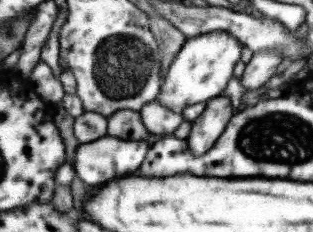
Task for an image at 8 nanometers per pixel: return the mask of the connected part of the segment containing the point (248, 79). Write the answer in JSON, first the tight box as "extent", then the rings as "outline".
{"extent":[239,51,283,90],"outline":[[[274,51],[255,52],[251,60],[244,64],[239,84],[248,90],[255,90],[262,86],[269,77],[275,75],[275,68],[283,61],[280,53]]]}

